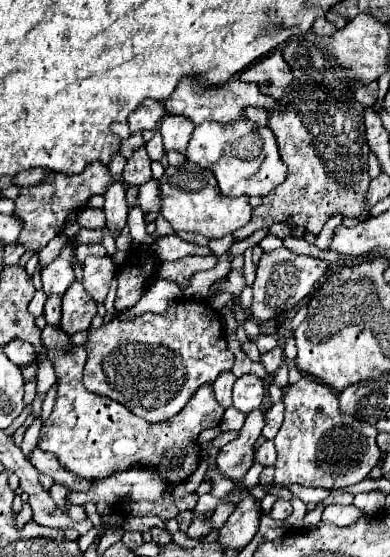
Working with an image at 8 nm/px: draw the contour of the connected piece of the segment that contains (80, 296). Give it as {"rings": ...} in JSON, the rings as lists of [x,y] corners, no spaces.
{"rings":[[[73,282],[69,290],[63,294],[61,330],[67,336],[73,336],[75,332],[83,332],[85,328],[89,328],[91,318],[95,314],[97,314],[97,304],[85,292],[81,282]]]}

